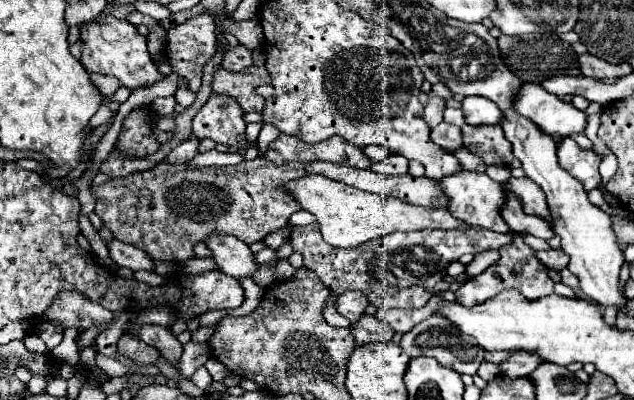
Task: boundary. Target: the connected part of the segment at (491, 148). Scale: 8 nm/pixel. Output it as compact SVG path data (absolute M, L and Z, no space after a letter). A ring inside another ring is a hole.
M450 107L444 111L444 121L458 125L462 129L466 149L478 155L486 165L510 165L510 161L514 159L512 145L504 137L502 127L498 125L472 127L464 121L460 109L450 109Z

